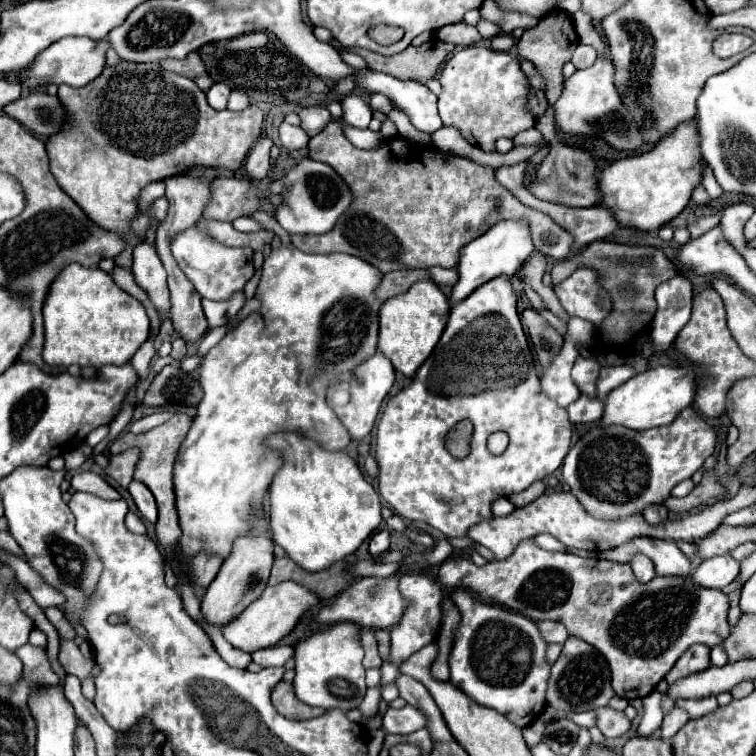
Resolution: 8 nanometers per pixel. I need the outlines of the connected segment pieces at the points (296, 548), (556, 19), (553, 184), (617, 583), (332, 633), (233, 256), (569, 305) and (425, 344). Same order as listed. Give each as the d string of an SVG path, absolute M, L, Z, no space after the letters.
M277 433L267 443L283 453L283 467L269 489L269 523L273 541L303 569L325 571L355 553L379 527L381 499L355 461L343 451L323 451L297 433Z
M553 11L549 15L545 15L537 27L533 29L525 29L523 37L517 43L517 53L521 59L527 59L535 65L535 69L545 77L547 81L547 101L549 101L549 109L553 109L557 97L561 95L563 89L563 75L561 75L561 67L571 61L571 55L577 47L577 35L573 29L573 21L567 13L563 11Z
M545 113L537 119L535 127L543 133L543 139L551 145L549 155L545 157L545 161L539 165L537 173L529 179L523 181L523 187L527 191L531 191L537 199L545 199L545 201L553 201L553 203L565 203L569 207L589 207L589 205L597 205L601 195L599 195L599 179L597 179L597 163L595 159L577 147L565 145L557 133L557 125L553 125L553 115Z
M533 539L519 543L515 553L505 561L491 561L477 567L471 559L447 559L439 569L439 581L447 589L467 589L477 593L483 601L493 601L533 621L561 621L567 625L569 635L581 637L599 649L611 667L611 685L623 699L643 699L655 691L657 683L673 669L675 661L691 645L721 645L731 625L727 621L729 601L719 589L697 589L689 577L655 577L641 585L635 581L631 565L621 565L597 557L579 557L575 553L553 553L541 549Z
M337 623L333 627L329 627L327 631L319 631L315 635L311 635L309 639L301 641L295 647L295 695L311 705L311 707L321 707L325 711L329 709L343 709L343 711L351 711L357 709L365 697L367 685L365 685L365 667L363 667L363 647L359 643L359 629L353 623Z
M195 223L193 227L177 233L171 239L171 253L179 265L179 269L185 273L185 277L195 285L195 289L211 301L225 301L235 291L241 291L245 283L253 277L253 251L247 247L227 247L213 237L209 237L205 231L199 229Z
M581 267L553 289L569 317L581 317L595 327L599 327L611 311L611 299L593 269Z
M419 281L407 293L391 297L379 313L379 351L393 363L395 371L413 377L431 355L449 319L449 299L433 281Z

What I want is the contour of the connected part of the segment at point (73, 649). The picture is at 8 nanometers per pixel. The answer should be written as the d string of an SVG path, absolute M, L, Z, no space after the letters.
M63 641L61 643L61 649L59 649L59 663L63 665L63 669L69 673L69 675L75 675L79 681L87 679L93 671L93 659L87 659L79 647L71 641Z

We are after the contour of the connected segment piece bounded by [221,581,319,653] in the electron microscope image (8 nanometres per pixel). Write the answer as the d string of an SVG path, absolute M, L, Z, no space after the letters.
M283 581L275 587L267 587L259 599L255 599L247 609L243 609L233 621L225 623L221 627L221 633L233 647L241 651L253 653L263 647L273 647L277 645L279 639L283 639L295 627L295 623L305 613L305 609L311 609L313 605L317 605L317 601L319 599L305 587L293 581Z

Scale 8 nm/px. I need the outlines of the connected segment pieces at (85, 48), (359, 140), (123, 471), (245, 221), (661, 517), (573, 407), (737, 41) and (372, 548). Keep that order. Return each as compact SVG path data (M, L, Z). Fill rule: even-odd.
M65 37L57 43L53 43L51 47L47 47L27 69L21 71L21 81L29 87L45 87L49 83L67 83L71 87L85 87L89 81L93 81L95 77L101 75L101 71L105 69L105 59L107 59L107 49L109 49L109 41L101 39L101 41L93 41L89 37Z
M337 119L339 123L341 123L341 127L343 127L343 133L345 133L345 137L351 141L353 145L360 149L372 149L376 147L382 140L381 134L378 132L371 131L370 129L358 129L355 127L351 127L349 123L345 123L343 119Z
M129 449L125 453L113 455L109 459L109 467L105 469L105 473L109 477L113 477L121 487L127 487L133 479L133 471L135 471L137 461L139 461L139 451L137 449Z
M239 217L233 221L233 227L237 231L245 231L245 233L255 233L255 231L261 231L261 223L257 223L253 217Z
M651 505L643 513L645 513L643 517L645 517L645 521L649 525L661 525L661 523L665 523L669 519L669 513L667 513L665 505Z
M581 395L567 407L567 413L571 423L597 423L603 415L603 401L597 397Z
M723 33L713 43L713 53L717 57L733 57L741 51L747 51L753 45L753 39L741 35L741 33Z
M377 531L369 541L369 553L379 555L389 549L389 531Z

